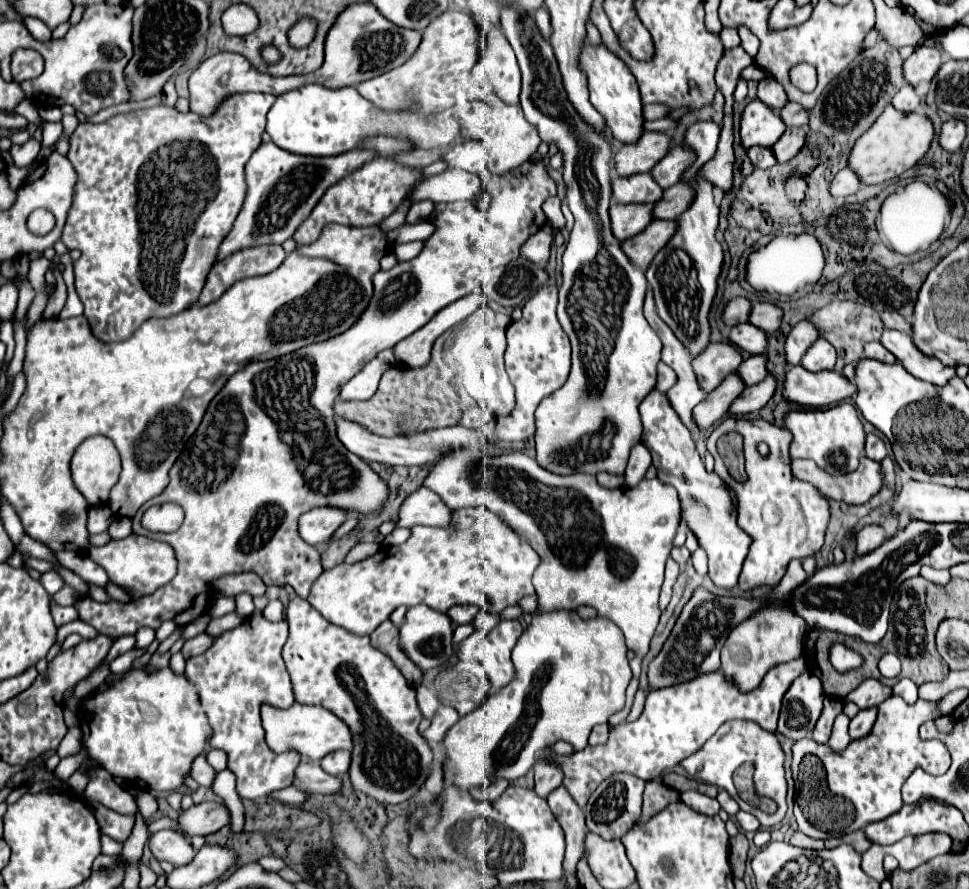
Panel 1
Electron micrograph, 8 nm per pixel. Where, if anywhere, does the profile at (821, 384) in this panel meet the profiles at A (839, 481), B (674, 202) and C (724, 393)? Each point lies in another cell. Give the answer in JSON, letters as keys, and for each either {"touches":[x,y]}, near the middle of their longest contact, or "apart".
{"A":"apart","B":"apart","C":"apart"}

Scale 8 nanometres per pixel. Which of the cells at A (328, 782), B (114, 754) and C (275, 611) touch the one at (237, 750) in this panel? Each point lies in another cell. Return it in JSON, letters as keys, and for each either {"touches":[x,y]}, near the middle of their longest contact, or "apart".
{"A":{"touches":[295,771]},"B":{"touches":[201,708]},"C":{"touches":[269,619]}}

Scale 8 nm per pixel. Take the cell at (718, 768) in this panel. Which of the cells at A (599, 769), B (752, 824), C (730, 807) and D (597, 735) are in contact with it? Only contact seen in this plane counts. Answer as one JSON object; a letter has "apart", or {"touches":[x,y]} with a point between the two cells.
{"A":{"touches":[722,724]},"B":{"touches":[753,816]},"C":{"touches":[731,796]},"D":"apart"}

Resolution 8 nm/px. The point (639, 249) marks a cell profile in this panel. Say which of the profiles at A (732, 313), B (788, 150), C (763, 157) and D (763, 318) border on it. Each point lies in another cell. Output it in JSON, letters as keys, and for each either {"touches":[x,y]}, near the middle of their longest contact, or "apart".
{"A":"apart","B":"apart","C":"apart","D":"apart"}

